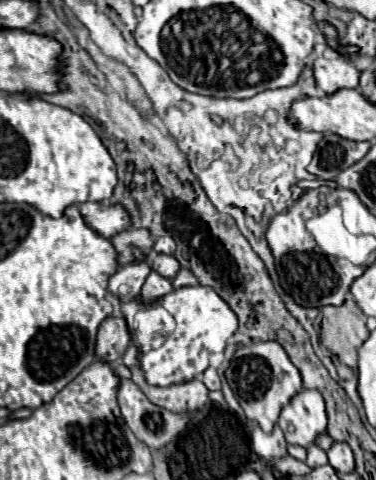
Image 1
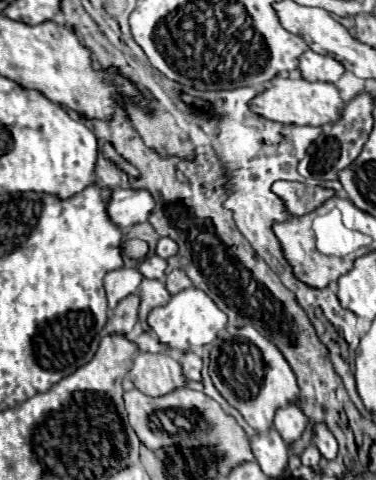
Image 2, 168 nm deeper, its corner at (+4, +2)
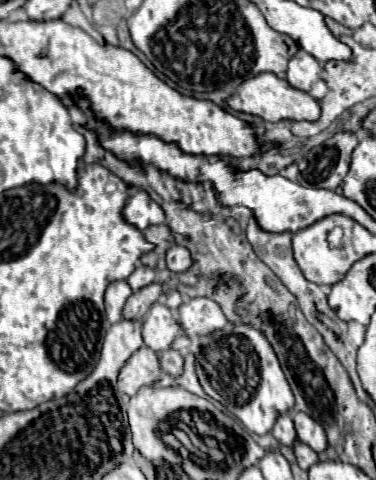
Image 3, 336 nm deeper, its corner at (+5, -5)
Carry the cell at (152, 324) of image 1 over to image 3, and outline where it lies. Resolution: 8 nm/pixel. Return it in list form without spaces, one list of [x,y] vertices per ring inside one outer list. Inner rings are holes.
[[[190,298],[178,308],[178,324],[188,338],[208,336],[226,326],[226,316],[210,298]]]

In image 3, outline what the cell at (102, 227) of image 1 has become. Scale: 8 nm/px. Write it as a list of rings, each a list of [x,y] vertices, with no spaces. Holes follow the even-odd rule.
[[[136,190],[136,194],[132,194],[126,200],[122,216],[128,224],[136,226],[138,230],[146,230],[150,224],[162,224],[164,222],[162,208],[144,190]]]

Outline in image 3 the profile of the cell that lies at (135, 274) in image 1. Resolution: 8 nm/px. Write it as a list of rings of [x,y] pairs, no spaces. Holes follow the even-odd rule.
[[[126,280],[112,282],[106,288],[104,302],[106,302],[106,314],[108,314],[108,320],[110,322],[120,322],[122,320],[122,306],[128,300],[130,294],[132,294],[132,288],[128,286]]]

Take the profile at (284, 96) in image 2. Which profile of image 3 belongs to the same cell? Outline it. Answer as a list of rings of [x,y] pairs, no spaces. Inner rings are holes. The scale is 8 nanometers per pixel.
[[[262,74],[262,76],[256,76],[254,80],[246,80],[246,84],[242,84],[242,88],[238,88],[238,92],[230,98],[228,106],[236,112],[258,116],[266,122],[282,122],[282,120],[316,122],[322,114],[322,106],[314,96],[290,86],[286,80],[274,74]]]

